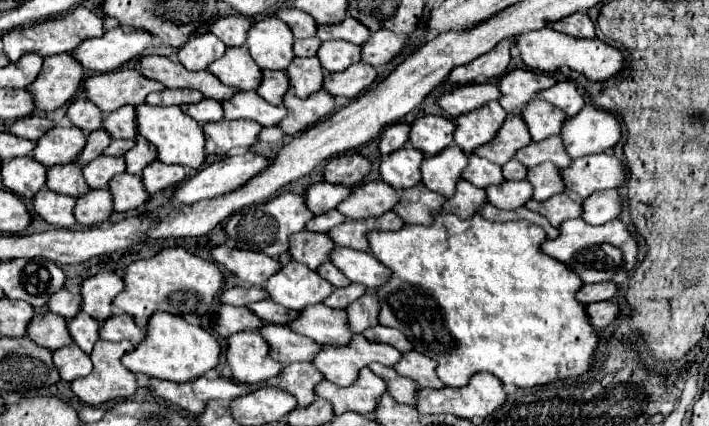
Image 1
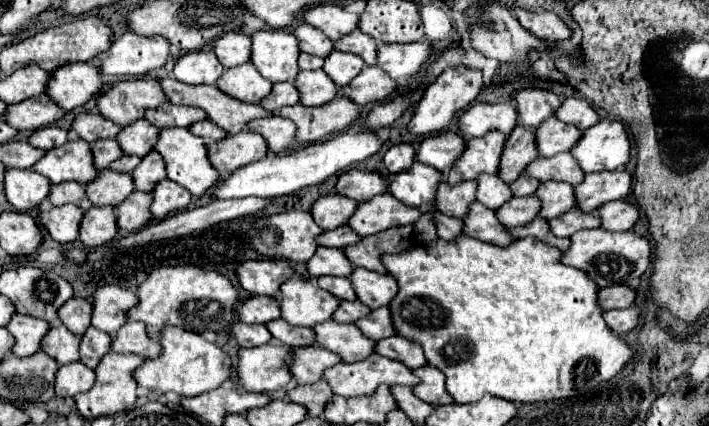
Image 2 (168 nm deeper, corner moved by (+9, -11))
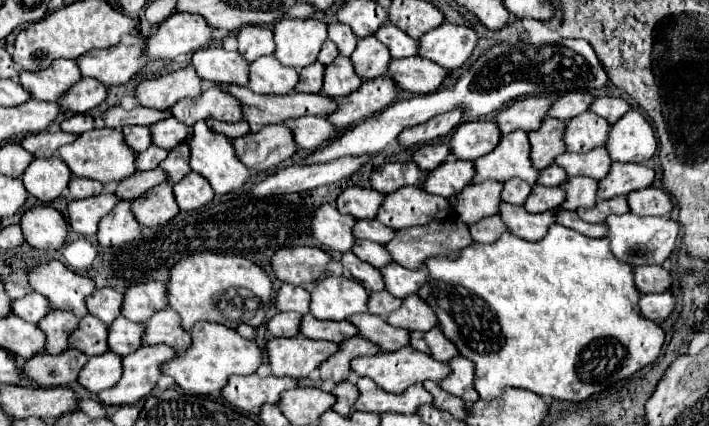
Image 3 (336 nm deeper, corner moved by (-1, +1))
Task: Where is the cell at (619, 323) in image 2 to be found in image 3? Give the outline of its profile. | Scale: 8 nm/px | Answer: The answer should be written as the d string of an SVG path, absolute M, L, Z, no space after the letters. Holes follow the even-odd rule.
M662 292L662 294L644 294L640 300L640 310L642 316L652 318L652 320L666 320L676 308L676 298L672 292Z

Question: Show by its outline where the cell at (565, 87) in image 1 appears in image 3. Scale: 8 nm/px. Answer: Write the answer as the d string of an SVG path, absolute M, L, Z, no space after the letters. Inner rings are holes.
M596 98L590 110L606 118L610 124L616 124L628 110L632 110L632 106L622 98Z

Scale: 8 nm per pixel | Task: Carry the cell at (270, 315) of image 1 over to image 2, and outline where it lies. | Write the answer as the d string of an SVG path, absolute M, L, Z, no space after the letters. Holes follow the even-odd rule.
M272 320L266 324L268 332L280 340L282 344L296 348L296 346L312 346L314 344L314 332L312 328L300 328L300 326L290 326L284 324L284 320Z

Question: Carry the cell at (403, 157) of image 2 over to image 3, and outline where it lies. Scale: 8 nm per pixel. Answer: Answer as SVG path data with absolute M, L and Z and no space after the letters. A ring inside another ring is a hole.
M428 144L428 146L422 146L414 152L414 162L424 168L424 170L434 170L438 168L440 164L444 164L450 156L450 146L448 144Z

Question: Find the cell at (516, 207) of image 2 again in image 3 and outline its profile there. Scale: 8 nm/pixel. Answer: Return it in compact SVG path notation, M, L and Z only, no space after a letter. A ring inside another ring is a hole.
M534 186L524 208L532 214L542 214L552 208L560 208L560 204L566 200L566 192L558 188L546 188L546 186Z

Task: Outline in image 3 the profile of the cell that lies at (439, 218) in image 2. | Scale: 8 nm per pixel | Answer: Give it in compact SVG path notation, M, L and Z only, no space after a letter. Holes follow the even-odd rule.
M494 216L494 220L482 220L482 224L470 226L470 234L480 244L492 244L496 242L504 232L508 232L506 224L500 216Z

